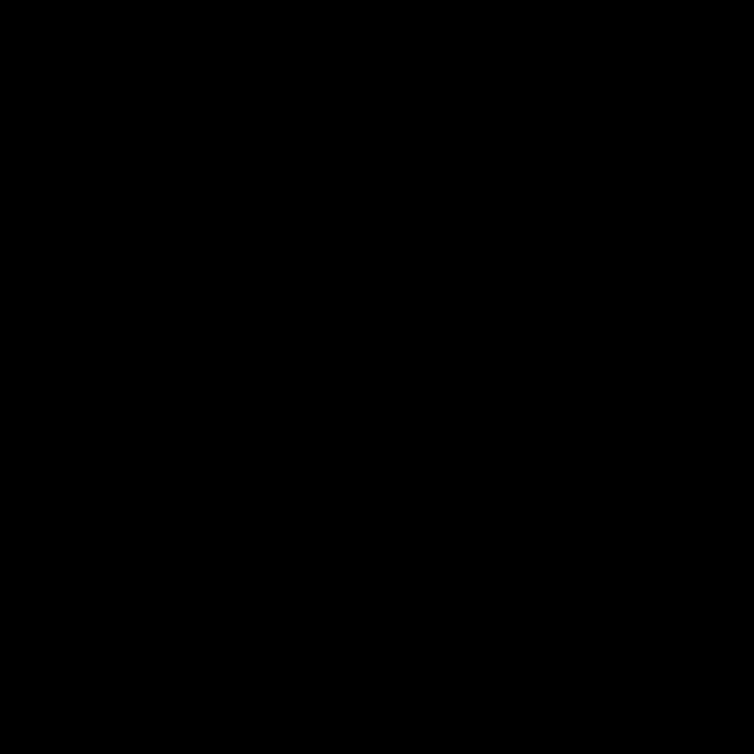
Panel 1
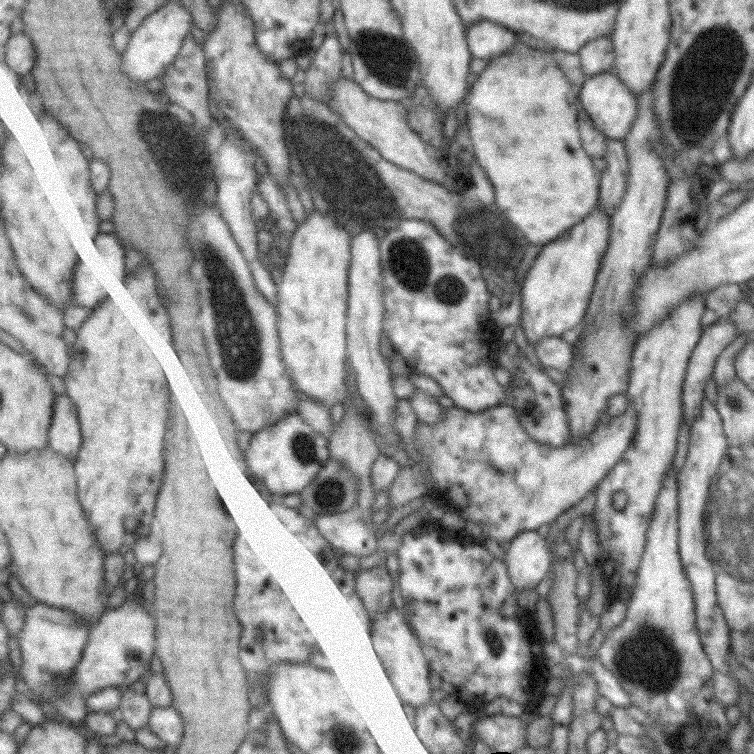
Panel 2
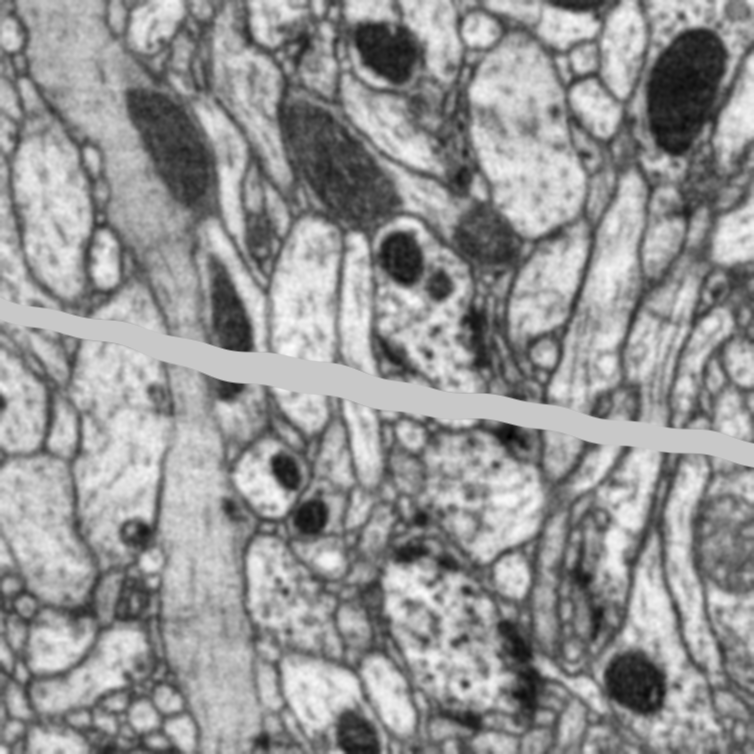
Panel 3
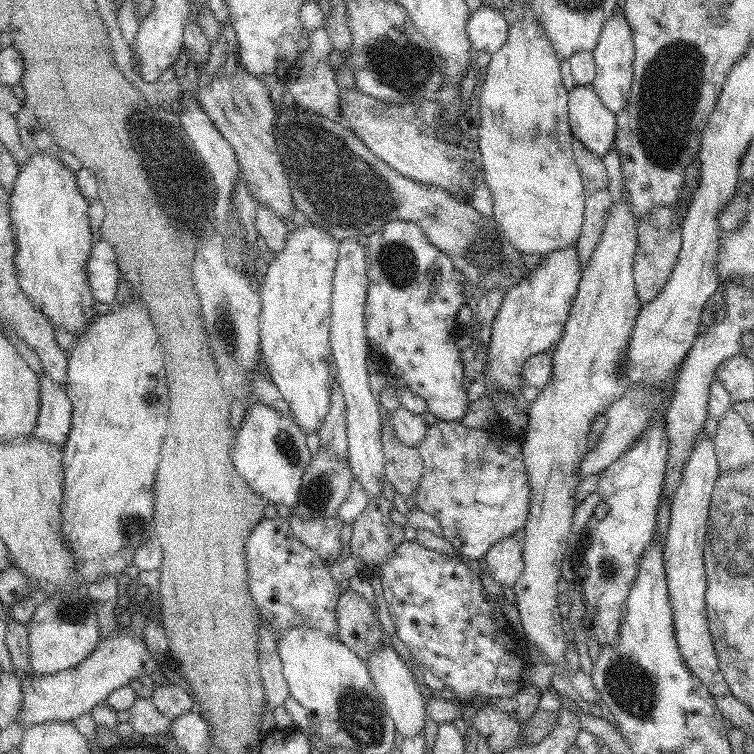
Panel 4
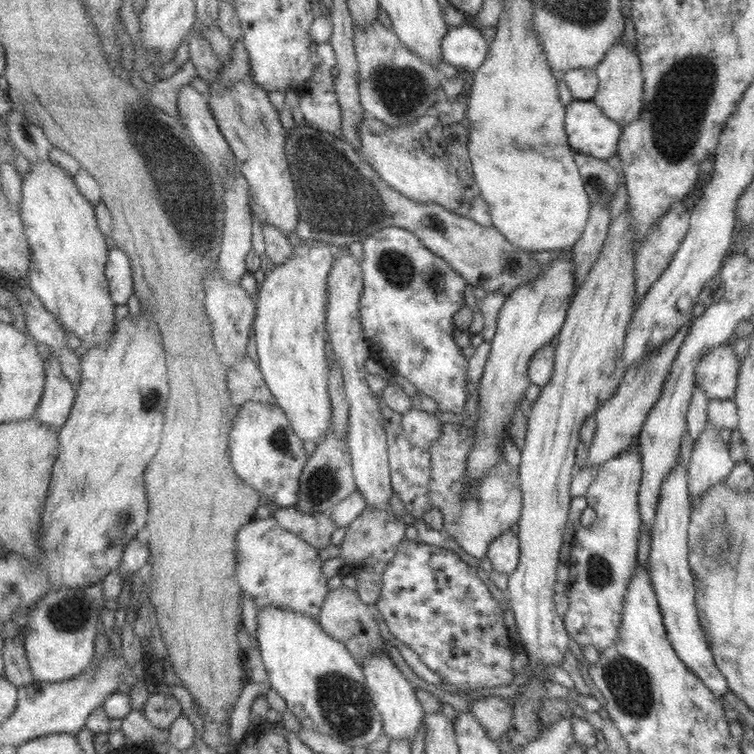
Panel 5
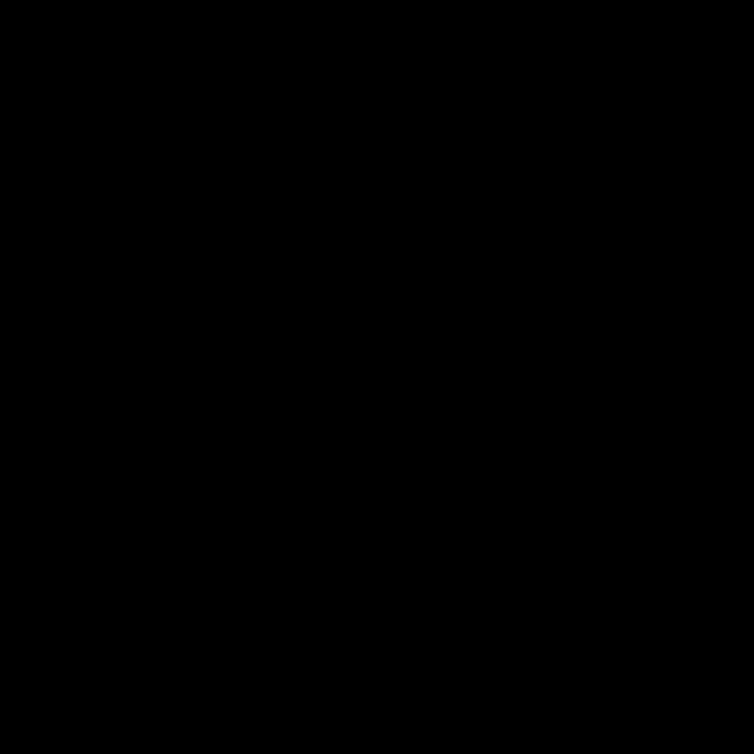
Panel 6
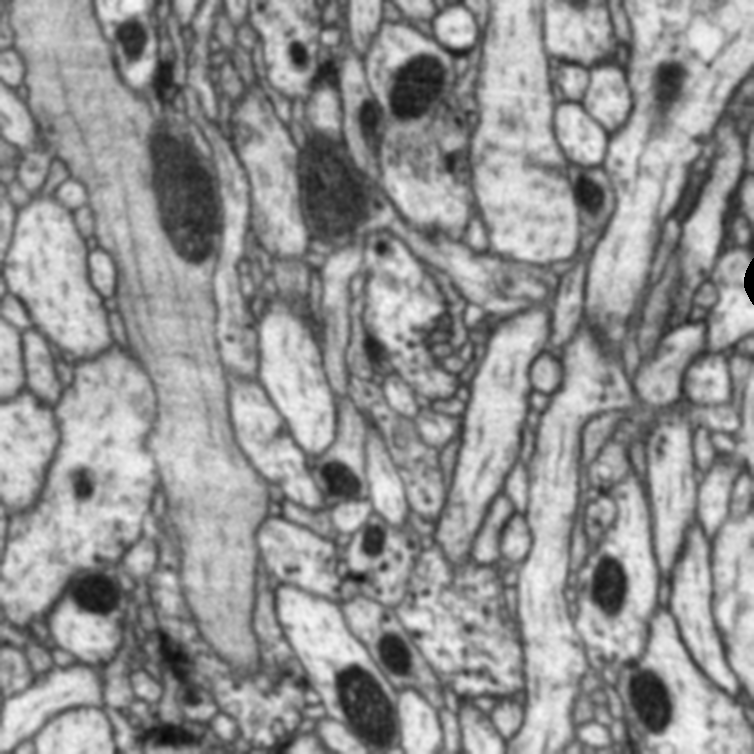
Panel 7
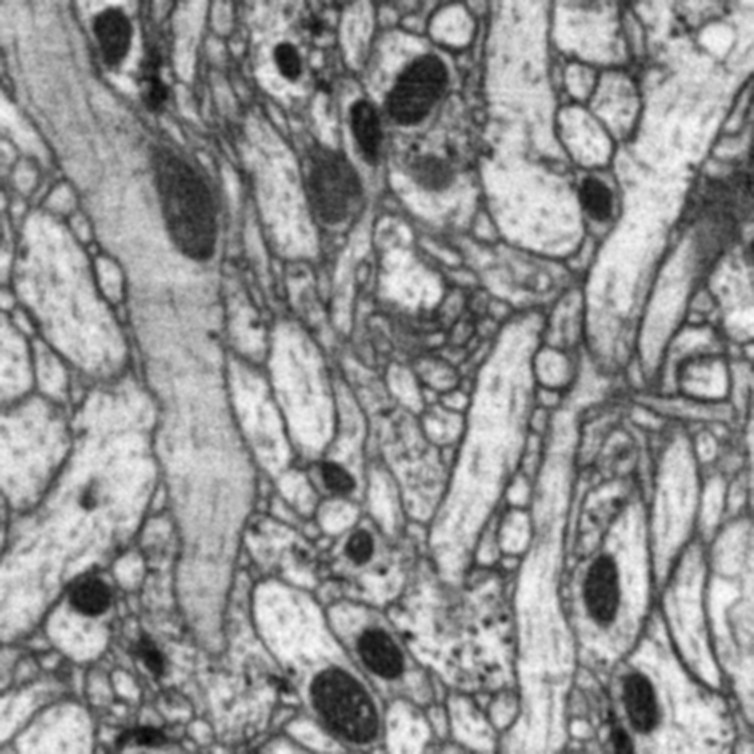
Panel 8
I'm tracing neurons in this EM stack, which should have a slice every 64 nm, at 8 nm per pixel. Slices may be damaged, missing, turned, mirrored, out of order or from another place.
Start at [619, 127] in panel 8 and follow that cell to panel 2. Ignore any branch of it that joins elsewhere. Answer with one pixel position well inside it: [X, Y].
[643, 36]

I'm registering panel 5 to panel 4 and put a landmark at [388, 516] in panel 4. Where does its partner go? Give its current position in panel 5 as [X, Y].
[390, 513]

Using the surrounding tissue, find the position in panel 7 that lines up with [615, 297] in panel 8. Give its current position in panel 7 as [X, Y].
[612, 296]

